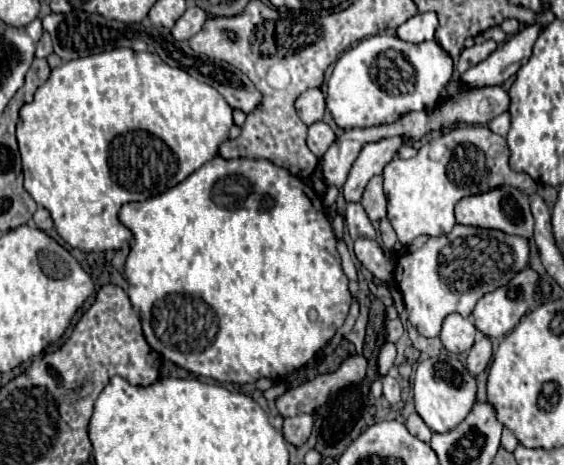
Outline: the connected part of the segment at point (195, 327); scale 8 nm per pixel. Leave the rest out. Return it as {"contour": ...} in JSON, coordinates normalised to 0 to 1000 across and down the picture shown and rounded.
{"contour":[[[379,338],[369,351],[362,351],[355,363],[348,363],[340,376],[333,376],[323,394],[305,402],[301,411],[291,411],[287,419],[266,424],[248,437],[223,437],[209,471],[234,497],[238,527],[227,544],[220,591],[227,600],[227,639],[234,652],[234,665],[248,677],[255,725],[262,742],[280,755],[291,772],[340,798],[355,811],[376,811],[397,824],[450,824],[461,811],[489,815],[518,802],[521,794],[543,785],[564,751],[571,751],[592,716],[606,703],[617,665],[621,665],[621,626],[617,626],[617,600],[606,583],[603,544],[596,535],[596,510],[589,501],[589,484],[574,462],[574,441],[567,419],[543,398],[535,385],[521,381],[514,368],[486,355],[475,342],[394,342]]]}

